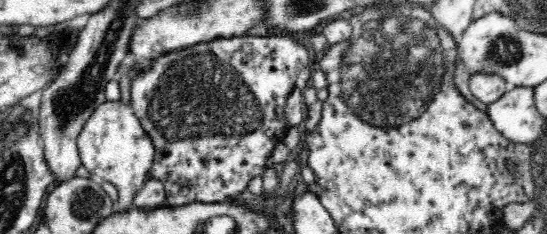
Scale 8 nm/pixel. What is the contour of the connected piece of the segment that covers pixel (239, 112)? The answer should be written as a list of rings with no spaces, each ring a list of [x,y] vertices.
[[[248,35],[242,36],[242,38],[220,38],[214,42],[200,42],[200,46],[194,46],[194,48],[190,46],[178,54],[164,56],[153,65],[150,74],[138,76],[132,82],[132,108],[134,108],[136,116],[140,118],[144,130],[152,138],[154,149],[156,149],[150,176],[164,183],[166,206],[184,206],[192,202],[216,203],[247,196],[248,181],[252,180],[254,176],[261,175],[263,170],[270,165],[270,156],[272,156],[274,148],[283,142],[283,138],[290,127],[286,122],[286,102],[295,89],[296,79],[308,67],[309,62],[306,48],[289,35]]]

